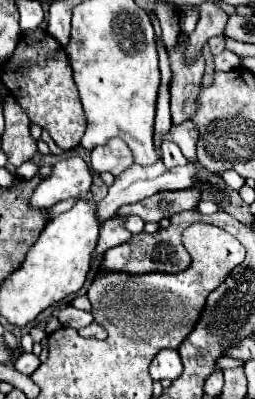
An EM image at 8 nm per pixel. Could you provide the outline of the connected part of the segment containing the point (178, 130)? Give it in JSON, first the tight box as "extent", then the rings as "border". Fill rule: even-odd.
{"extent":[163,121,197,161],"border":[[[183,121],[179,125],[173,125],[165,135],[163,141],[173,141],[179,145],[183,155],[189,161],[195,161],[195,141],[197,141],[197,129],[191,125],[191,121]]]}

